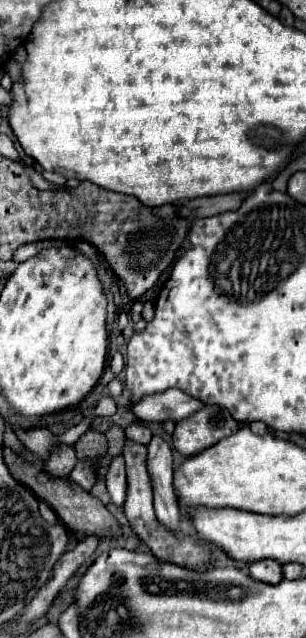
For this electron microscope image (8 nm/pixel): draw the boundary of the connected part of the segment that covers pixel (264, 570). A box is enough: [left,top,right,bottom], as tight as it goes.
[250,559,282,583]

